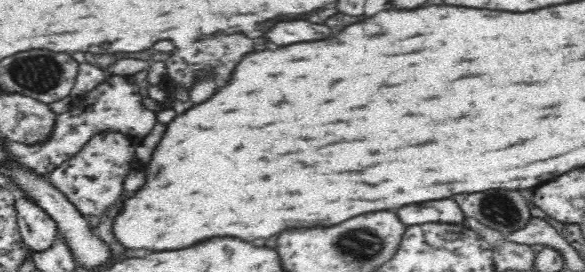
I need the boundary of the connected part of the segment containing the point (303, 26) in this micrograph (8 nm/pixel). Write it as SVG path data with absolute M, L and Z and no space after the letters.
M287 21L279 23L271 33L269 39L277 45L289 45L289 43L301 43L301 41L315 41L315 39L327 39L331 37L331 29L319 23L309 21Z

